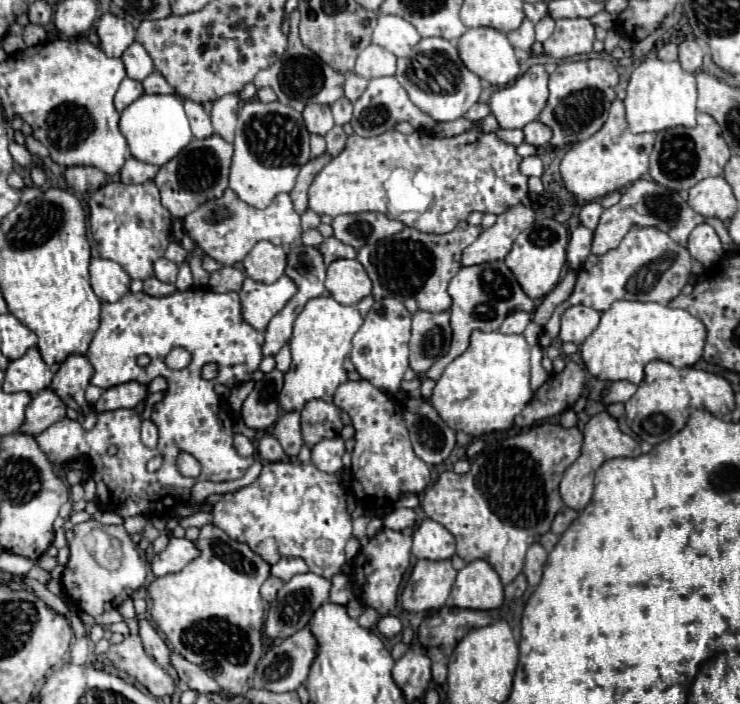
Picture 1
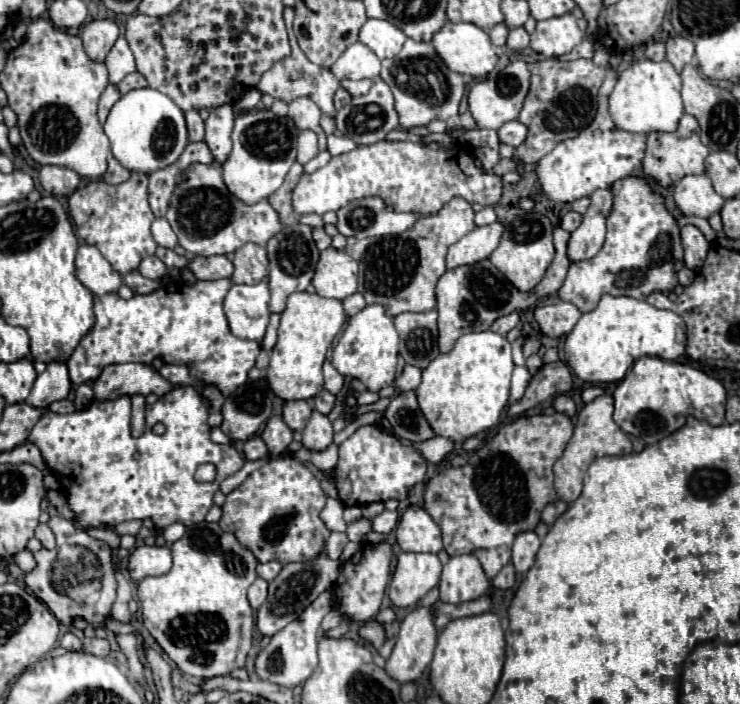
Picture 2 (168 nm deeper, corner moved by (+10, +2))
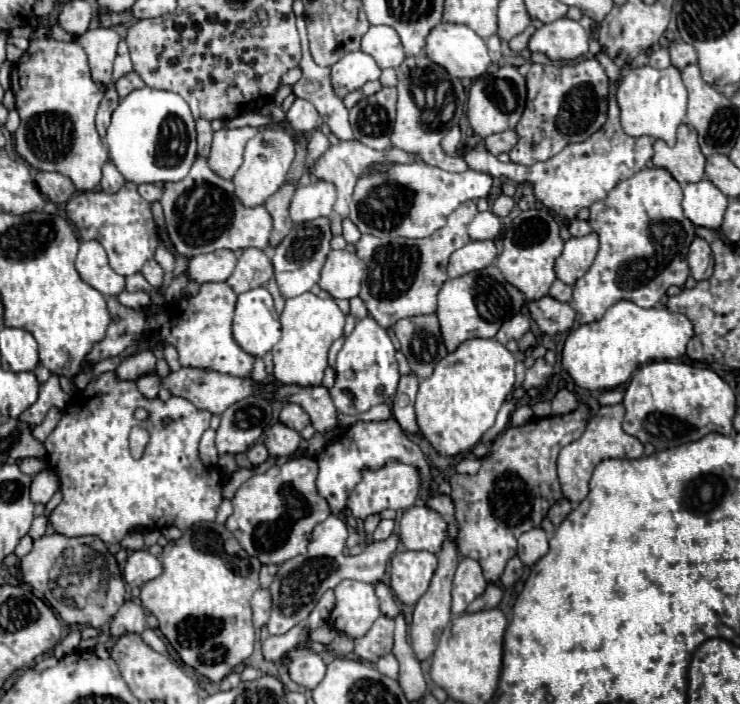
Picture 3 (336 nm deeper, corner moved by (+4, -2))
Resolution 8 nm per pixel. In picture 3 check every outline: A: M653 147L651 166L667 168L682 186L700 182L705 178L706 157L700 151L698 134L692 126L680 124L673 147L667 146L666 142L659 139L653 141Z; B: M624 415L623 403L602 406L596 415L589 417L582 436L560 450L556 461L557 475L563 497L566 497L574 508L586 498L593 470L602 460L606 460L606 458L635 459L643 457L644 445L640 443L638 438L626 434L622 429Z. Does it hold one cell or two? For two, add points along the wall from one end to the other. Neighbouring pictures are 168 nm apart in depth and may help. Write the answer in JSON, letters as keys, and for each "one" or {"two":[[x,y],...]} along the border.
{"A":"one","B":"one"}

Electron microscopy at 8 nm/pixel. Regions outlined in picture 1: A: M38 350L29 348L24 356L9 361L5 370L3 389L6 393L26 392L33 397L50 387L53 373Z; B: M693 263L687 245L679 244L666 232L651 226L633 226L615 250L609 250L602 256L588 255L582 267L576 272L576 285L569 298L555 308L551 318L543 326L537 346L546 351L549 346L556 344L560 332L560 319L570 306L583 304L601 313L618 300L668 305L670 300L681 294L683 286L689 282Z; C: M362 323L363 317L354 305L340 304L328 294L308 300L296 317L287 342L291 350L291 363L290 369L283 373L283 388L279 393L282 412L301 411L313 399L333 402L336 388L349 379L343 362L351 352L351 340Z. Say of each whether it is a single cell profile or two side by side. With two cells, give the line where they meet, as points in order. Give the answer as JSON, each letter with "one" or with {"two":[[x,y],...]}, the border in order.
{"A":"one","B":"one","C":"one"}

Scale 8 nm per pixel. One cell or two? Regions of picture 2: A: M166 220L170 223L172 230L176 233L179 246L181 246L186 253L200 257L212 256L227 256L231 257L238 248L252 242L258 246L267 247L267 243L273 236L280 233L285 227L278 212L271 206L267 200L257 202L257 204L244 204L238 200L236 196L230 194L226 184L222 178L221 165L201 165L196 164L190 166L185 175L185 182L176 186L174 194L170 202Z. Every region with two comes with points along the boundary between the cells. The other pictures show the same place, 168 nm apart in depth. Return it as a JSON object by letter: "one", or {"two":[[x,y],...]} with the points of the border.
{"A":"one"}

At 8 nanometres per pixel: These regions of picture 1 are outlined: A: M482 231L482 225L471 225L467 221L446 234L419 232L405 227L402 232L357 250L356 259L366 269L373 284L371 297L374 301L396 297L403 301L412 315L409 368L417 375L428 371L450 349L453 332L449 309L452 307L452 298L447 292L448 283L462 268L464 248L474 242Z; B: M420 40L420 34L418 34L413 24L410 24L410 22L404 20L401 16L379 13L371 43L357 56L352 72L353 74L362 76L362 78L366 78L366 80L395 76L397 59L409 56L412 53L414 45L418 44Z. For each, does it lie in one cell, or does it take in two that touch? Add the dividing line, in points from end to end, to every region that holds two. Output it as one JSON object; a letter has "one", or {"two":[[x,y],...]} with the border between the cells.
{"A":{"two":[[448,311],[432,312],[419,309],[412,315]]},"B":{"two":[[371,43],[387,49],[397,58]]}}

